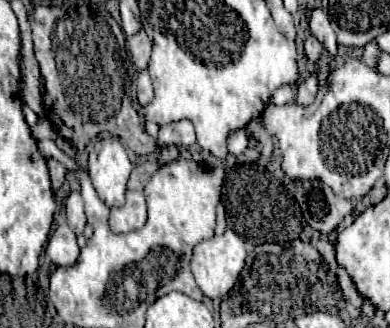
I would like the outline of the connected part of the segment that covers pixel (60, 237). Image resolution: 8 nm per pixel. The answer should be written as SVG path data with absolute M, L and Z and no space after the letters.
M60 221L54 235L48 239L46 255L54 265L72 265L78 259L78 245L74 231Z

